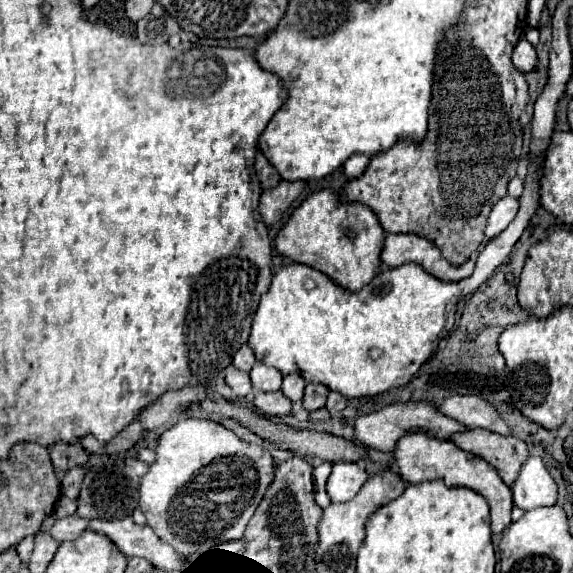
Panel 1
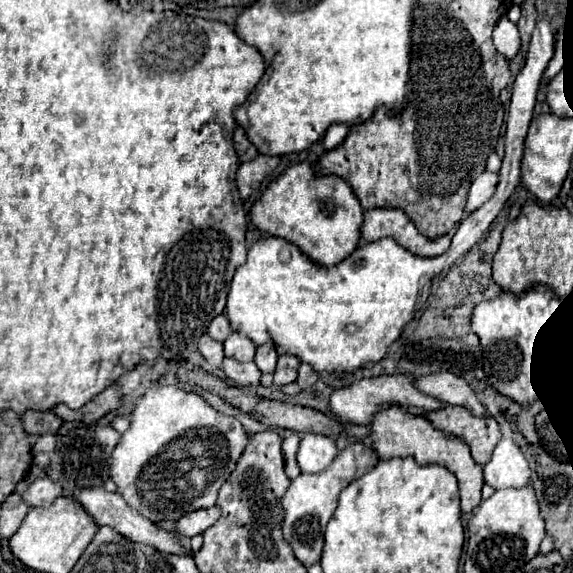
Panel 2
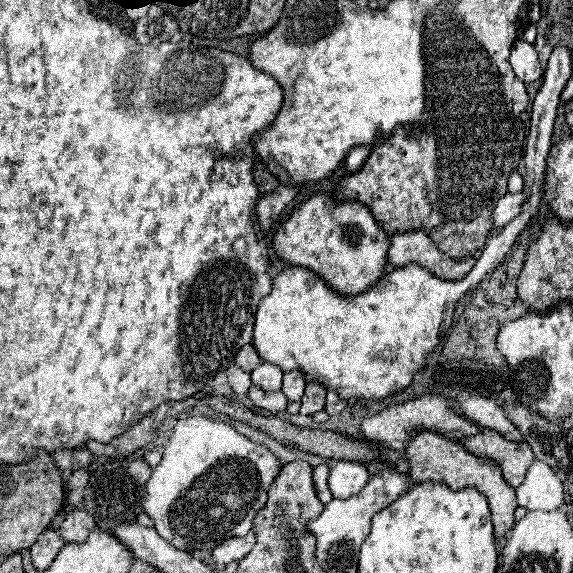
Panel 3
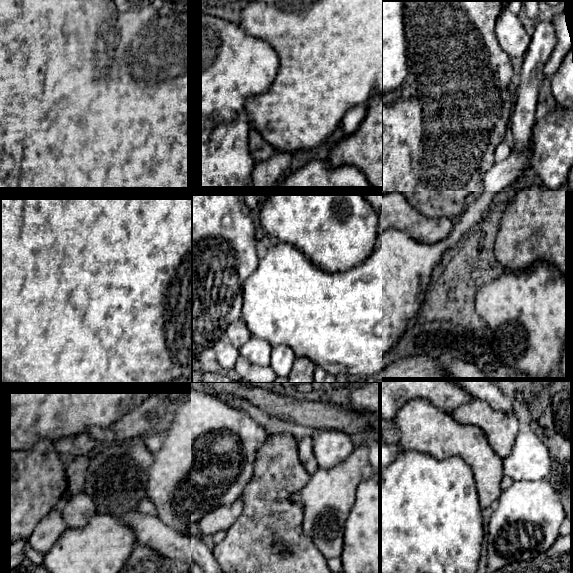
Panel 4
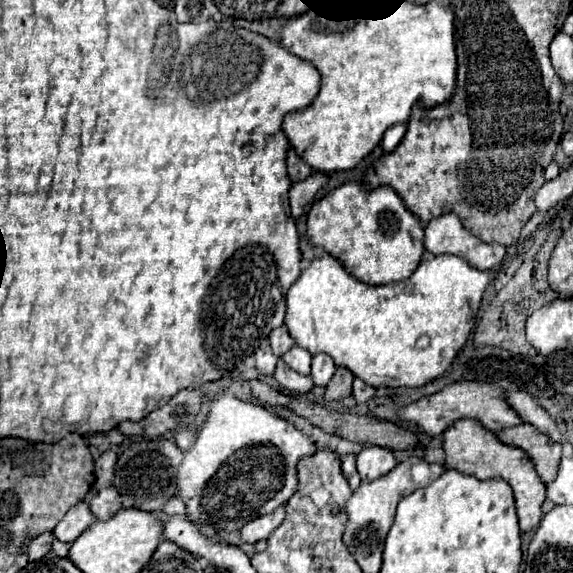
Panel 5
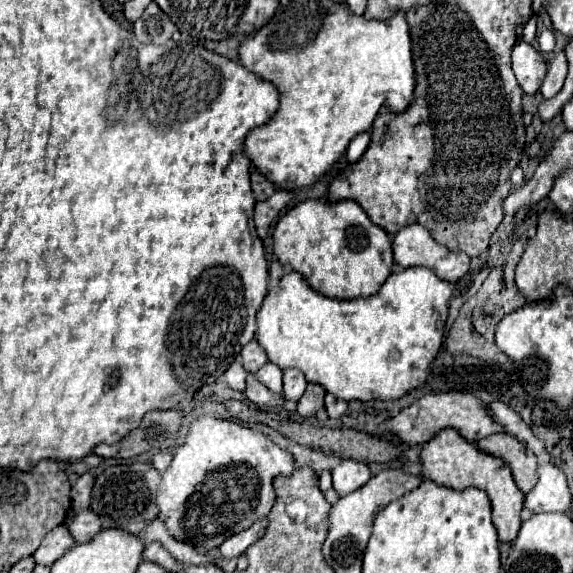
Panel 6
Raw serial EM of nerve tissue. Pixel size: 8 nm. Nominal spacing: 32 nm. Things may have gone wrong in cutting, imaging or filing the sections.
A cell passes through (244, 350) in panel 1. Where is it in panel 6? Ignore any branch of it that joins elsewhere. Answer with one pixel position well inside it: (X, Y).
(254, 357)

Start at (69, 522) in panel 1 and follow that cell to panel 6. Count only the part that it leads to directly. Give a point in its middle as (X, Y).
(86, 526)

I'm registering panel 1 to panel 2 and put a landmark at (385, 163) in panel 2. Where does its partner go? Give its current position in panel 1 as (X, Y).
(407, 188)

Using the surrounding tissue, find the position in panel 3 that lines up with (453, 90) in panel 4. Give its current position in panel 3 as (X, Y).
(467, 119)

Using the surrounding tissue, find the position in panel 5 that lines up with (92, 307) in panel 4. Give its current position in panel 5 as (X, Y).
(135, 304)

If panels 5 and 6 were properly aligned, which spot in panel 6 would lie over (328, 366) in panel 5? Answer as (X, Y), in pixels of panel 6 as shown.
(299, 381)

